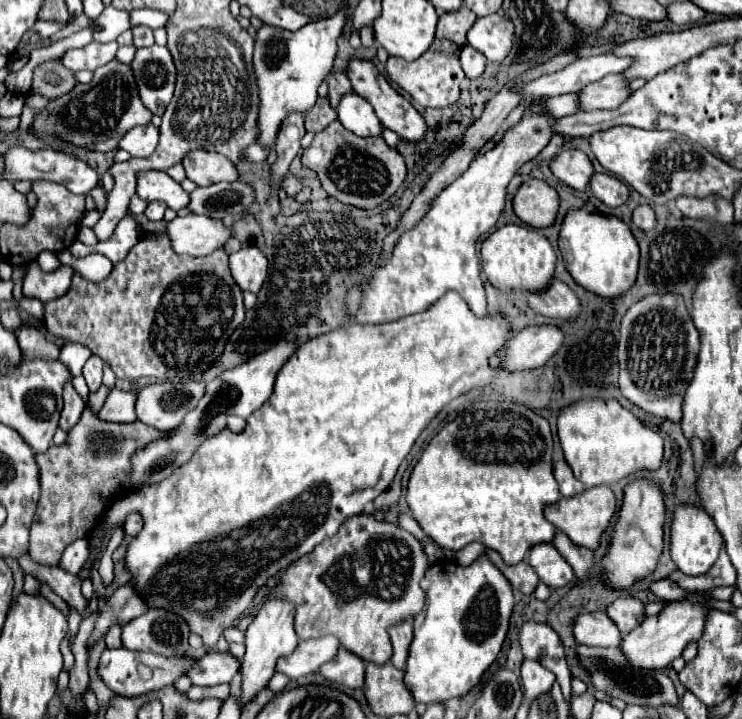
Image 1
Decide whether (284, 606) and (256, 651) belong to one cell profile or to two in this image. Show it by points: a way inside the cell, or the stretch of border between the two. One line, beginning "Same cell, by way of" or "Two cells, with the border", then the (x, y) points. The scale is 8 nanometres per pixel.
Same cell, by way of (282, 619), (258, 653)

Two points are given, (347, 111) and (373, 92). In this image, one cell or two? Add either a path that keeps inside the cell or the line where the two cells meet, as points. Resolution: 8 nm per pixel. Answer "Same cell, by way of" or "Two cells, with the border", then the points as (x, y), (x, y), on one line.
Two cells, with the border (353, 92), (363, 97), (363, 99), (366, 99), (373, 106), (373, 109), (375, 110), (377, 117), (379, 117), (379, 119), (382, 121), (384, 128)

